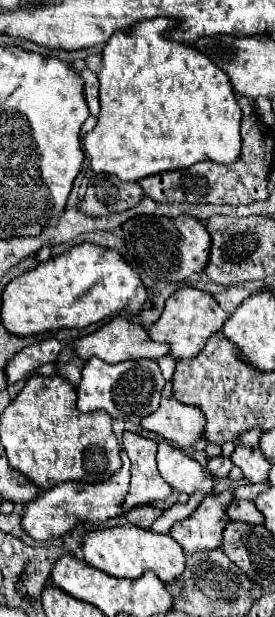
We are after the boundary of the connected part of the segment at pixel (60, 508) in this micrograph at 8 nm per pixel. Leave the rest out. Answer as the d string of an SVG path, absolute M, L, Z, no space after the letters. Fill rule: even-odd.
M123 449L120 456L122 467L106 482L100 482L100 484L64 482L64 484L58 484L58 486L46 490L46 492L40 492L38 498L28 502L28 508L22 514L22 528L34 540L50 540L50 538L58 538L58 536L70 532L78 524L78 520L102 522L102 520L108 520L108 518L122 516L124 498L128 494L131 462Z

